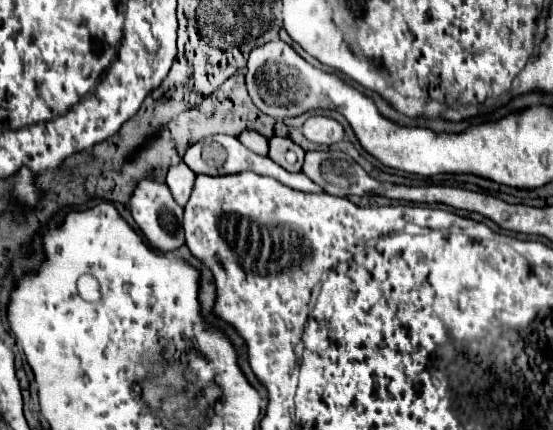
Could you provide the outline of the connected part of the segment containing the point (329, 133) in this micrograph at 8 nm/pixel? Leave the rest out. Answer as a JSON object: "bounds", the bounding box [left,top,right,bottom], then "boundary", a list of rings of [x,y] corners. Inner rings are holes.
{"bounds":[302,116,344,146],"boundary":[[[310,116],[304,126],[302,126],[302,134],[316,144],[324,144],[324,146],[332,146],[336,140],[344,138],[344,128],[328,116]]]}

